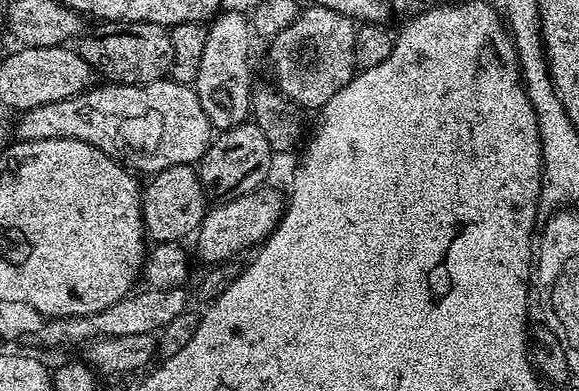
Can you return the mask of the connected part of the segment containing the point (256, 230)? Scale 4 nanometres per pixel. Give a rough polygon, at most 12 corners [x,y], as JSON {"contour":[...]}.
{"contour":[[270,185],[217,202],[194,235],[221,265],[259,248],[284,215]]}

